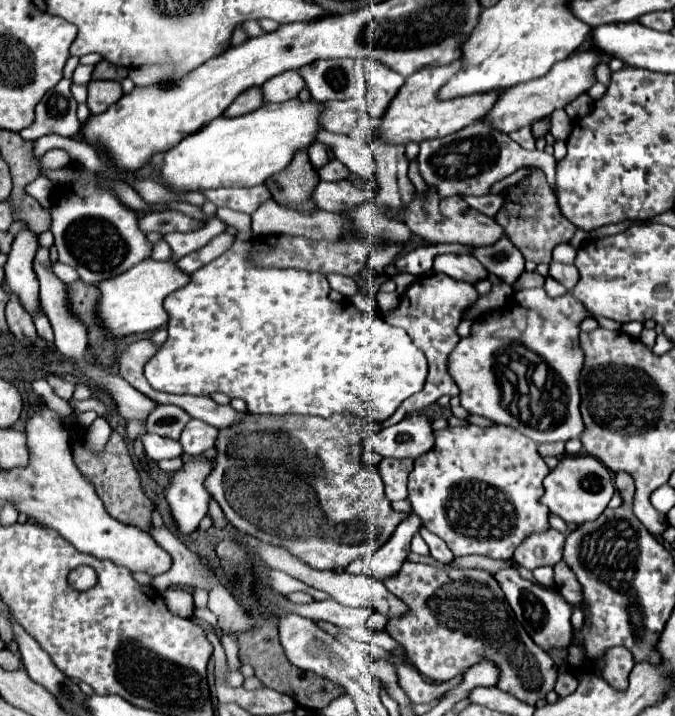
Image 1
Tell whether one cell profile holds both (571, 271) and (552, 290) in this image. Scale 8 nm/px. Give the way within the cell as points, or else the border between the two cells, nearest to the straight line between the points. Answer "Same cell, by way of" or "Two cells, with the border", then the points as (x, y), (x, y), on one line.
Two cells, with the border (549, 275), (551, 276), (551, 278), (553, 278), (553, 280), (557, 280), (559, 284), (565, 286), (565, 288), (567, 288), (568, 291)

